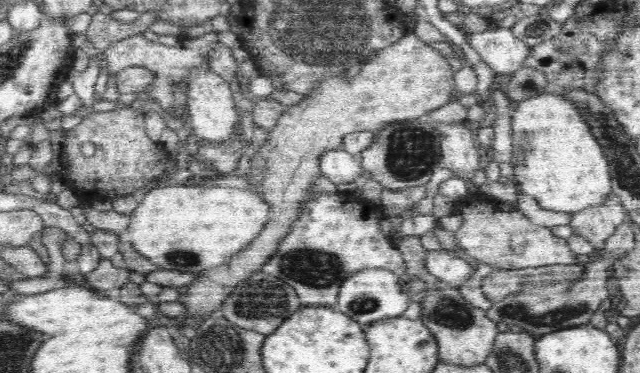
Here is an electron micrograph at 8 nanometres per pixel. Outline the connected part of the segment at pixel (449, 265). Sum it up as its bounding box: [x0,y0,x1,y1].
[426,251,474,287]

